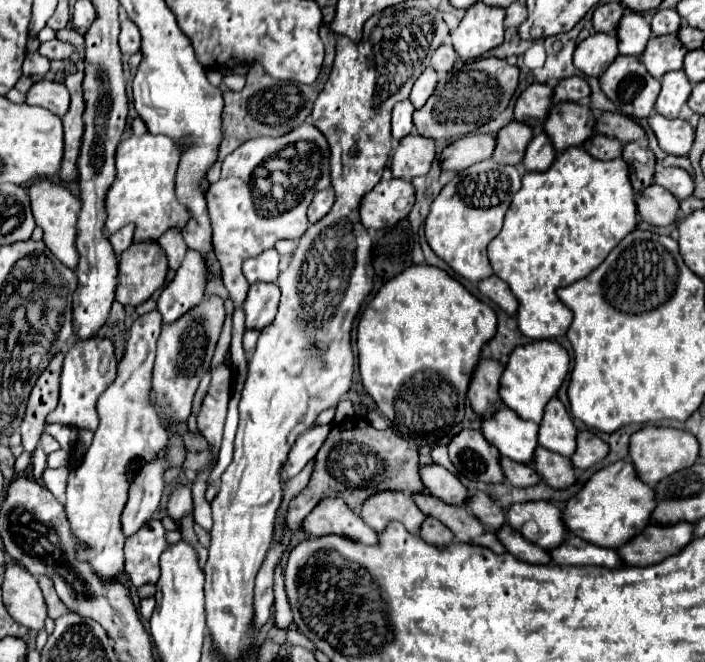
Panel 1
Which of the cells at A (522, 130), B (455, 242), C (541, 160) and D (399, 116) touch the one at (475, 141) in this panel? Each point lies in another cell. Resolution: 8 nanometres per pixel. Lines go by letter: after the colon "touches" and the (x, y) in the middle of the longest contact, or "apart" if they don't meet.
A: touches (493, 147)
B: touches (471, 165)
C: apart
D: apart

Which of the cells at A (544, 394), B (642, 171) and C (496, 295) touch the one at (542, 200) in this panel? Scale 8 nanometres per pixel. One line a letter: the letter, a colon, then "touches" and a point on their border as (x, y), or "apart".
A: touches (543, 339)
B: touches (628, 174)
C: touches (510, 291)

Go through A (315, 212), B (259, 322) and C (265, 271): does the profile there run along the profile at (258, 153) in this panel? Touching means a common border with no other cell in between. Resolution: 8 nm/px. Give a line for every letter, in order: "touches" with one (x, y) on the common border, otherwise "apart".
A: touches (310, 201)
B: touches (246, 294)
C: touches (248, 259)

